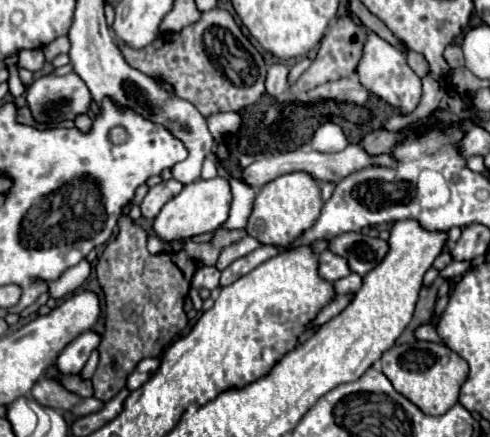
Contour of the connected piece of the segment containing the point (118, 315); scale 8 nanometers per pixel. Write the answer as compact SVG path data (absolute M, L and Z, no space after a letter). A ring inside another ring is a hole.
M121 214L117 220L119 234L109 242L97 262L97 280L105 296L105 332L99 344L99 366L91 378L95 398L109 402L119 390L125 388L129 372L143 358L159 358L181 330L187 328L187 316L183 312L183 302L191 286L191 278L199 266L215 266L223 248L239 242L247 232L241 230L217 230L215 236L205 244L195 244L185 240L175 252L149 254L147 232L135 224L129 214ZM131 302L143 306L141 320L129 322L123 318L123 308Z

